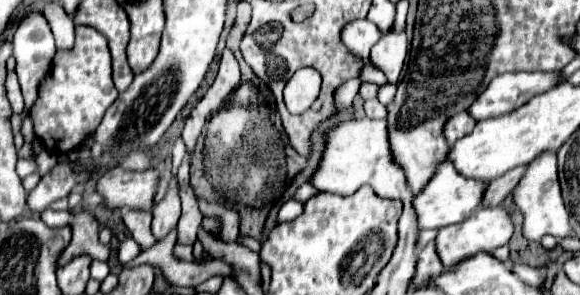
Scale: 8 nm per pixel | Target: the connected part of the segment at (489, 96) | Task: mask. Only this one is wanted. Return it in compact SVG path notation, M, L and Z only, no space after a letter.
M503 73L497 75L489 87L467 107L467 113L475 121L505 115L531 97L555 87L559 83L559 73Z

